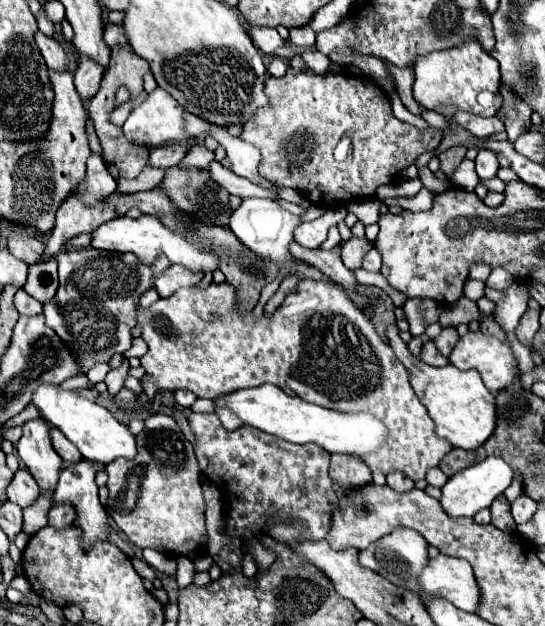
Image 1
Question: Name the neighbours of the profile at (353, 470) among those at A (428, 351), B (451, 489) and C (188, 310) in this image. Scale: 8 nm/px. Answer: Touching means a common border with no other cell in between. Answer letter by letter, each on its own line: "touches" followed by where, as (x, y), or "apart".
A: apart
B: apart
C: touches (364, 464)

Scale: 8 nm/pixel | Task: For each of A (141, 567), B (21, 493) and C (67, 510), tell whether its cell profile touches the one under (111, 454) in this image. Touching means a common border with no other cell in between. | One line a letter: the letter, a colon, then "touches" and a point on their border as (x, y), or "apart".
A: apart
B: apart
C: apart

